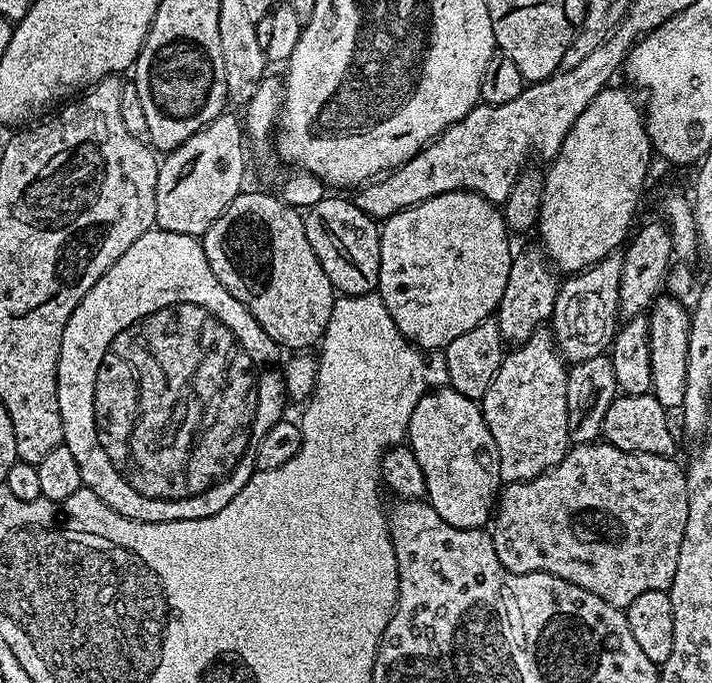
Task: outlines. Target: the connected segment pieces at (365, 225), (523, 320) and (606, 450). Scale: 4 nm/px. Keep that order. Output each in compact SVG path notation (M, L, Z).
M325 194L317 204L310 206L303 213L306 226L306 239L310 241L310 250L314 250L314 258L326 270L326 278L330 278L333 289L342 296L361 296L376 292L380 287L380 230L381 225L366 215L357 206L355 199L343 200L340 194Z
M535 247L524 248L521 252L519 249L513 255L510 278L506 278L506 290L502 290L500 305L494 313L500 339L512 346L521 344L526 338L530 338L533 332L541 331L551 321L554 310L558 291L557 273L543 247Z
M607 442L569 447L562 462L558 462L558 466L554 466L549 472L538 474L538 478L526 482L503 485L494 509L494 519L490 524L490 535L494 542L494 550L498 554L498 562L502 562L502 566L506 566L506 570L514 574L549 572L566 582L574 582L574 586L582 586L582 590L590 590L590 594L598 594L598 598L625 610L630 606L630 602L634 602L634 598L638 598L638 594L646 594L646 590L668 592L674 582L674 570L678 570L678 550L682 550L688 513L688 477L685 469L679 468L676 462L671 456L618 450Z

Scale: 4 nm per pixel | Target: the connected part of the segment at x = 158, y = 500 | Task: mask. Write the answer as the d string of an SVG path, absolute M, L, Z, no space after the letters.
M153 230L142 234L106 274L78 302L74 314L70 314L70 322L66 322L66 330L62 330L62 350L58 354L58 410L62 414L62 430L64 445L74 454L78 461L78 470L82 470L82 482L106 506L110 506L118 514L131 520L142 522L170 522L171 520L197 520L210 514L218 514L226 502L233 500L246 486L246 482L257 471L256 451L258 442L266 438L266 430L274 426L285 415L286 389L281 361L276 361L278 345L272 341L258 326L258 322L218 282L214 270L210 270L210 262L206 262L203 243L197 237L186 234L174 234Z

